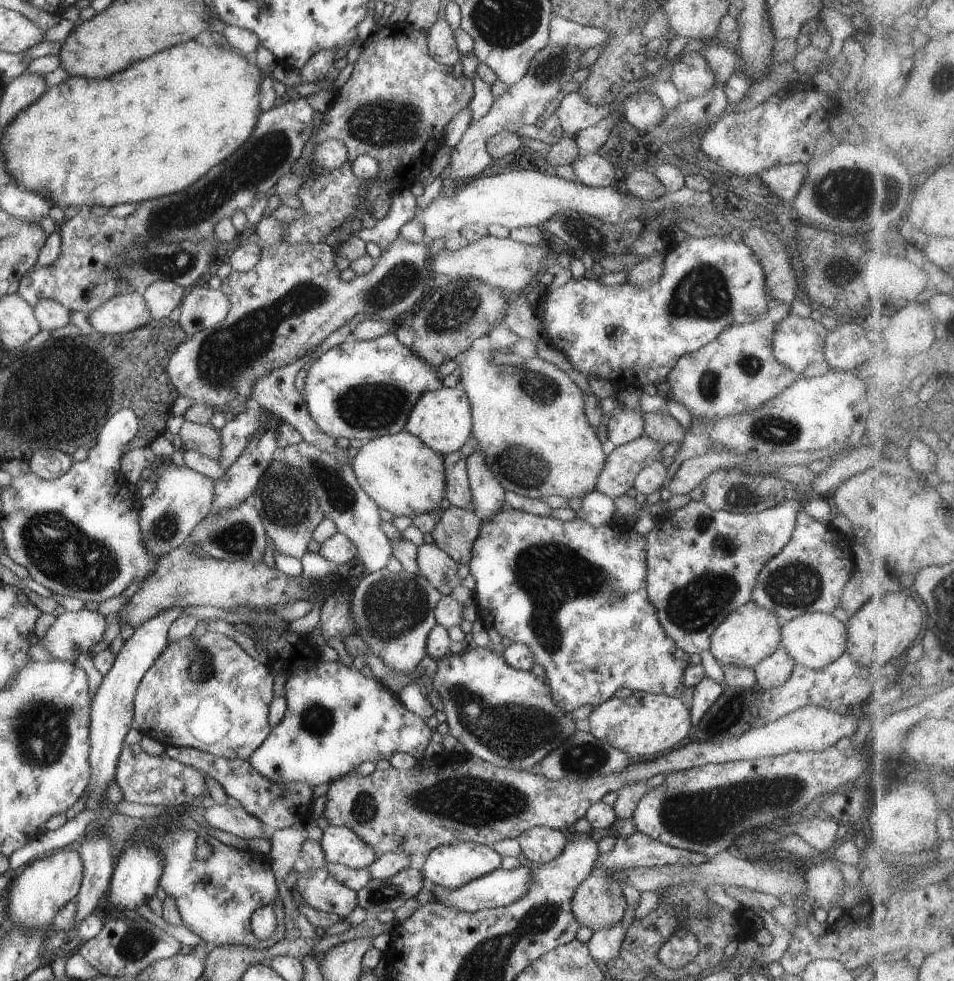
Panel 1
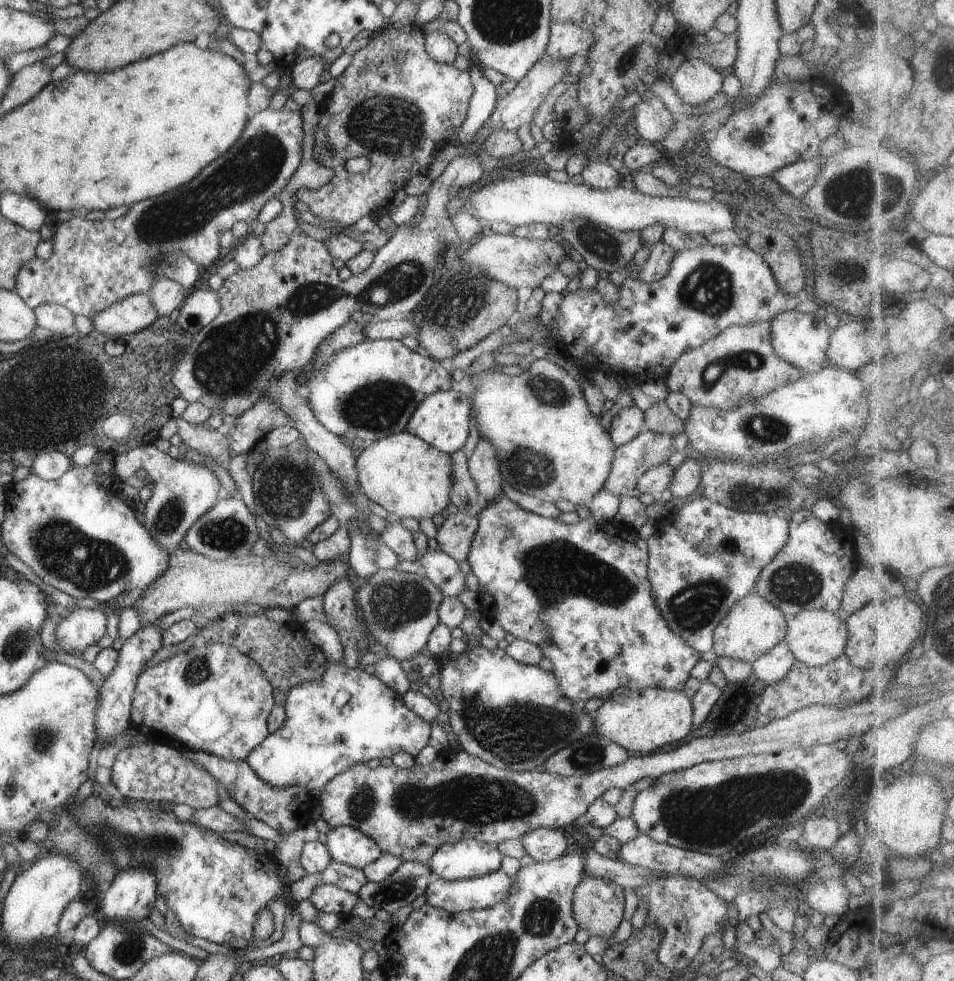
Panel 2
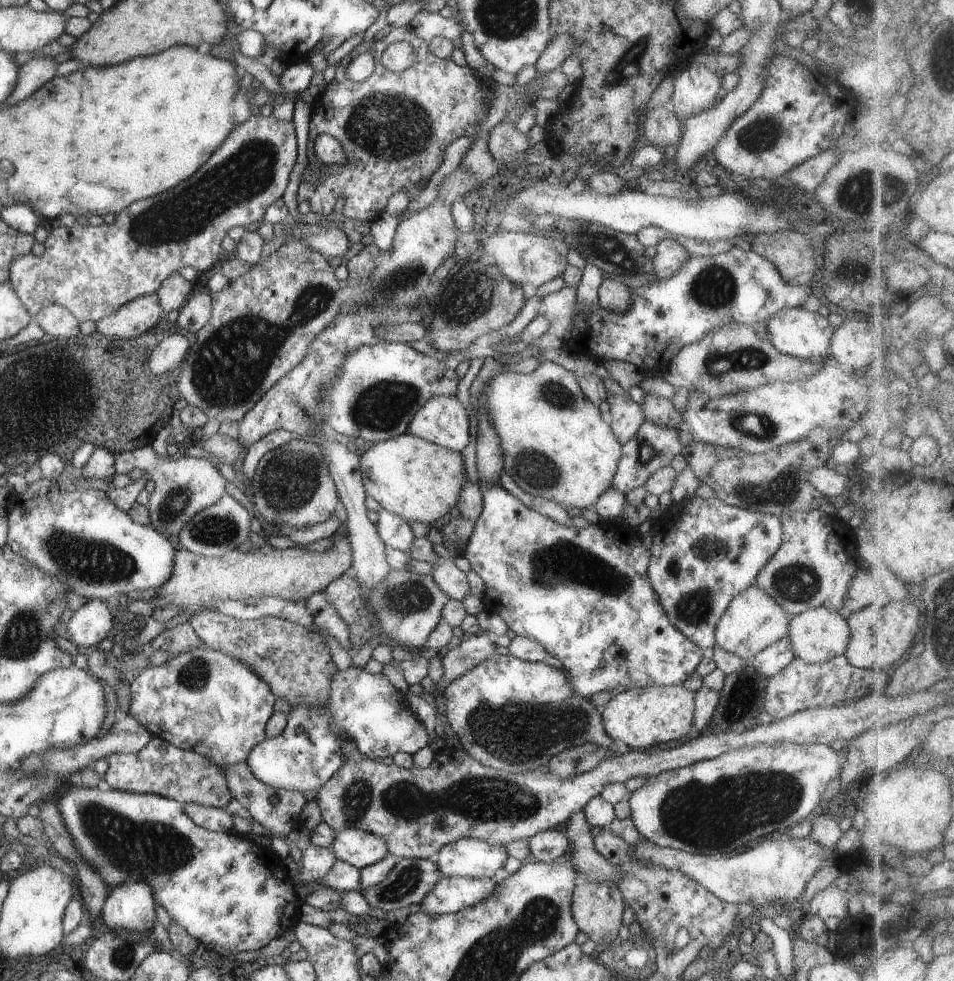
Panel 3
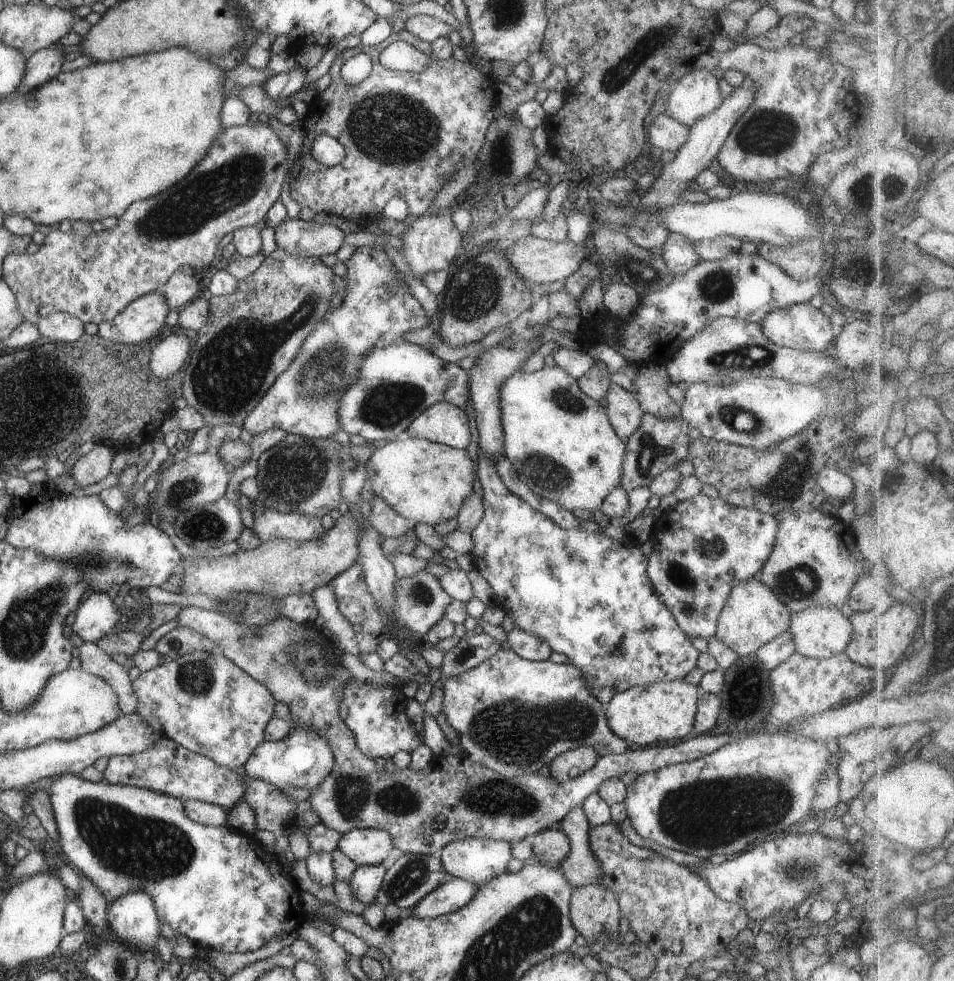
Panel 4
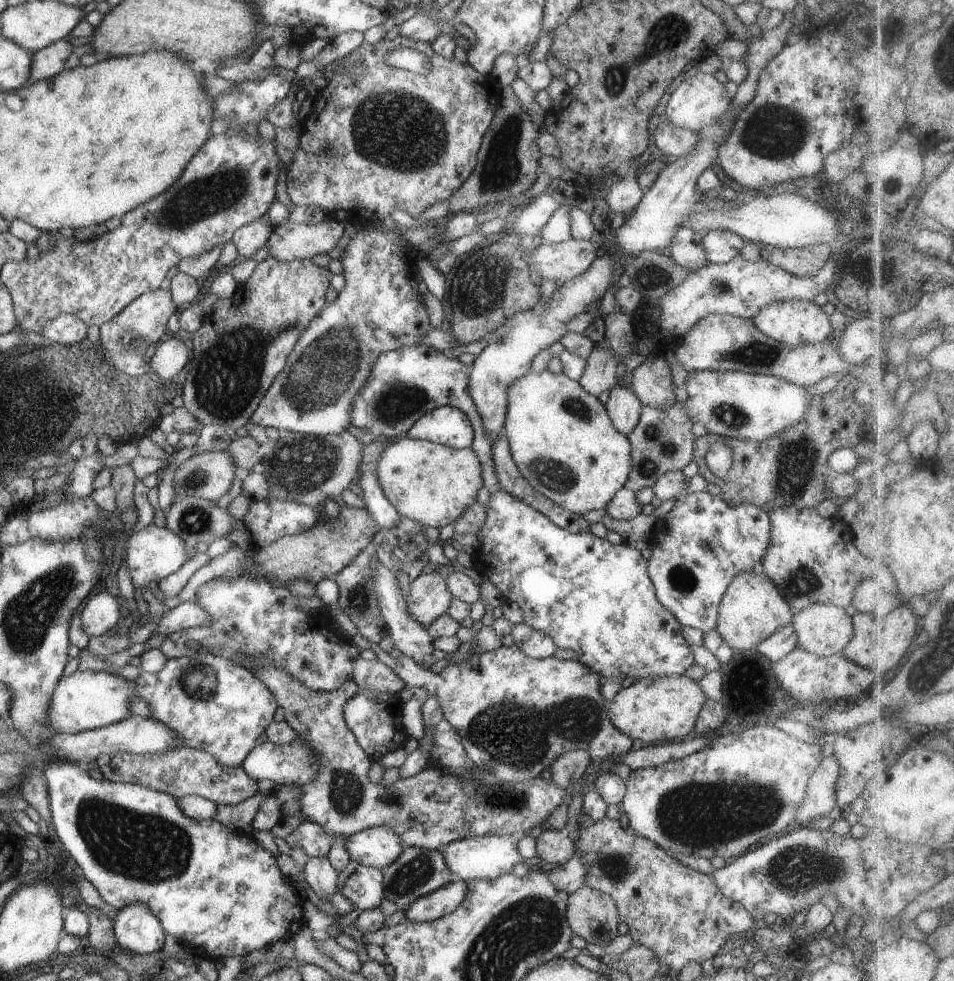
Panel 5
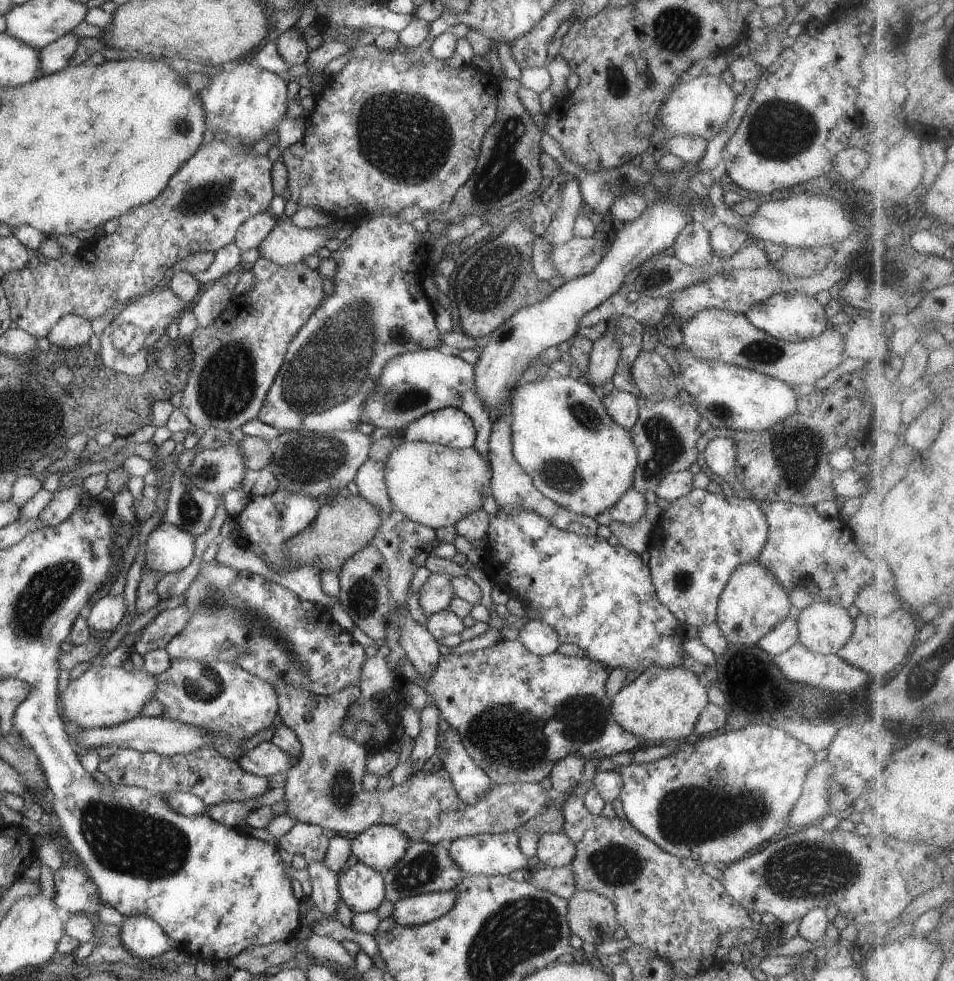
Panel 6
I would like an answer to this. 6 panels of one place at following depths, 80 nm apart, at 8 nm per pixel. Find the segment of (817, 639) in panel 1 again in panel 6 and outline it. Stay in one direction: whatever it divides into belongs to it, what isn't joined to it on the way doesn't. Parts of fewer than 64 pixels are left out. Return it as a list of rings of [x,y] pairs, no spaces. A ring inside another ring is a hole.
[[[813,603],[796,612],[798,643],[824,655],[837,654],[853,636],[853,611],[831,603]]]

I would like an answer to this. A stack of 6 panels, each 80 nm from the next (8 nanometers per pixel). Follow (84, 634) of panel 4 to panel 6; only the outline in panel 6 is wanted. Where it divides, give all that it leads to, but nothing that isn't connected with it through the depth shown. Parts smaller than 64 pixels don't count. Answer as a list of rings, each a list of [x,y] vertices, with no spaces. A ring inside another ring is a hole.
[[[104,596],[94,602],[90,608],[90,616],[86,620],[88,628],[92,630],[114,632],[115,628],[120,624],[121,620],[126,616],[125,598],[121,596]]]

